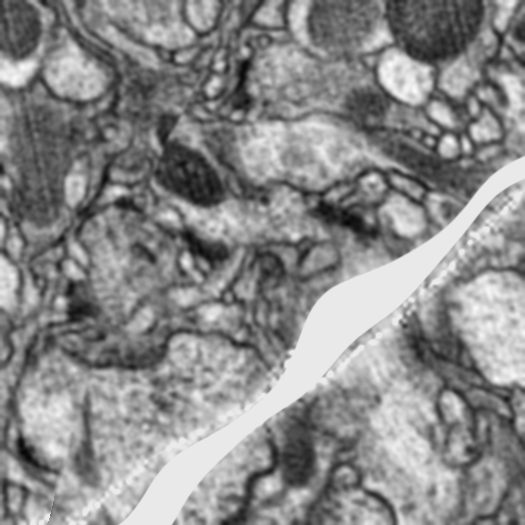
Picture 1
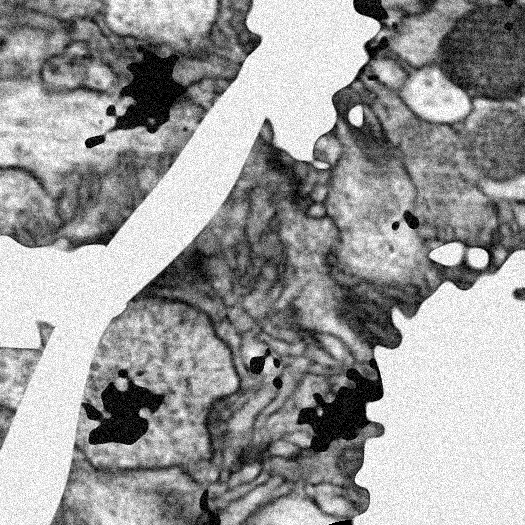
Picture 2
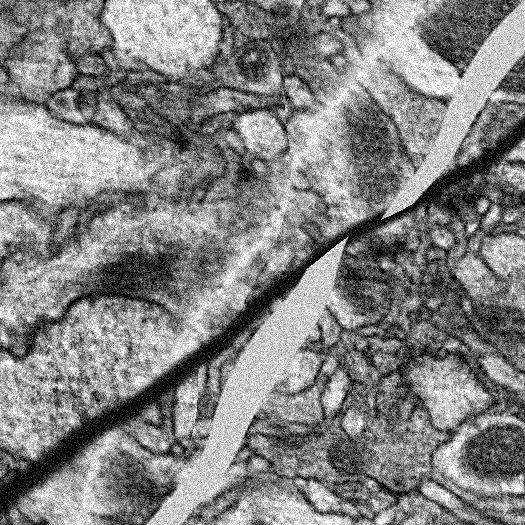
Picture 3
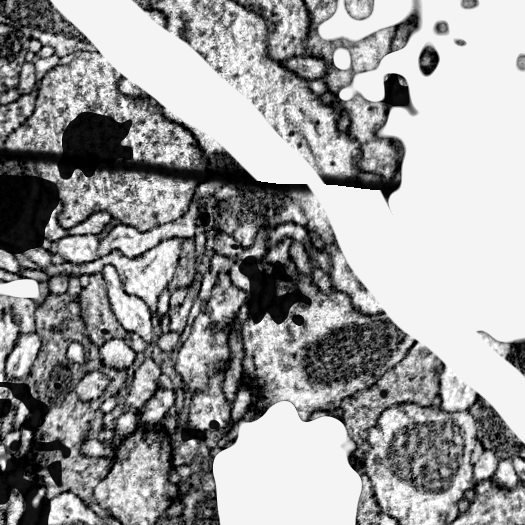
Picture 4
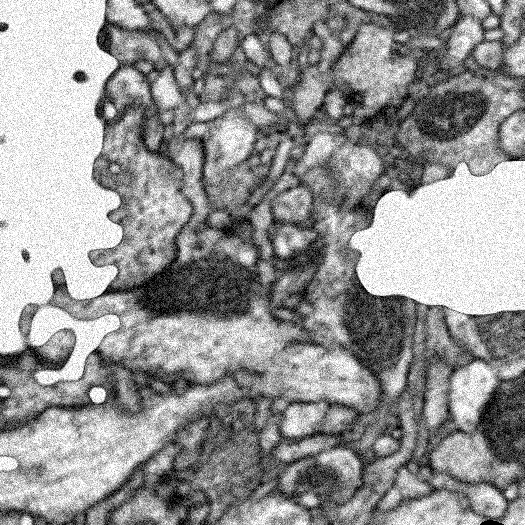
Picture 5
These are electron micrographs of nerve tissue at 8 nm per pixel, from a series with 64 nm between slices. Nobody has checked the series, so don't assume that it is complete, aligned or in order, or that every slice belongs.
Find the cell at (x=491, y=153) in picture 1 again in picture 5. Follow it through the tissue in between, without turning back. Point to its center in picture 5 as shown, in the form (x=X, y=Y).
(x=391, y=499)

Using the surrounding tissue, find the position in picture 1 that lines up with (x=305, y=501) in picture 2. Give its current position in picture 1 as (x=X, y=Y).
(x=9, y=263)

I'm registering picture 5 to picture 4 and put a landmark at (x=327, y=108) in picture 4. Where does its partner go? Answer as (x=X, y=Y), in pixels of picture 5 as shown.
(x=161, y=371)

